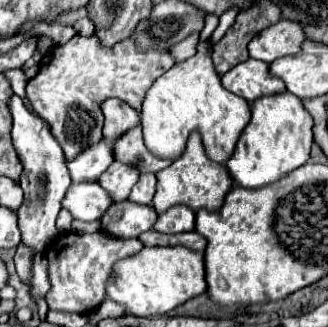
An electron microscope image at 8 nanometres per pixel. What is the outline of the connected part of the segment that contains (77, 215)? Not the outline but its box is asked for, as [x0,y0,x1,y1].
[62,182,110,222]

